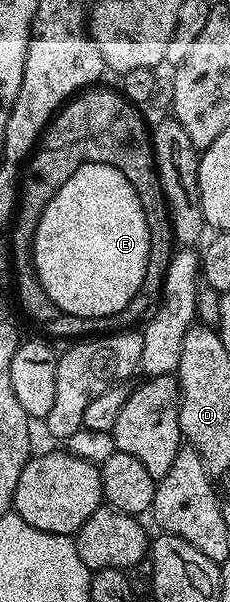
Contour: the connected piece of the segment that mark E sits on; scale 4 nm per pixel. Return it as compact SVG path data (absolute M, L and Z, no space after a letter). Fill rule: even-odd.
M83 162L49 200L32 238L31 265L60 315L102 320L121 312L137 295L149 260L149 228L133 184L109 164Z

